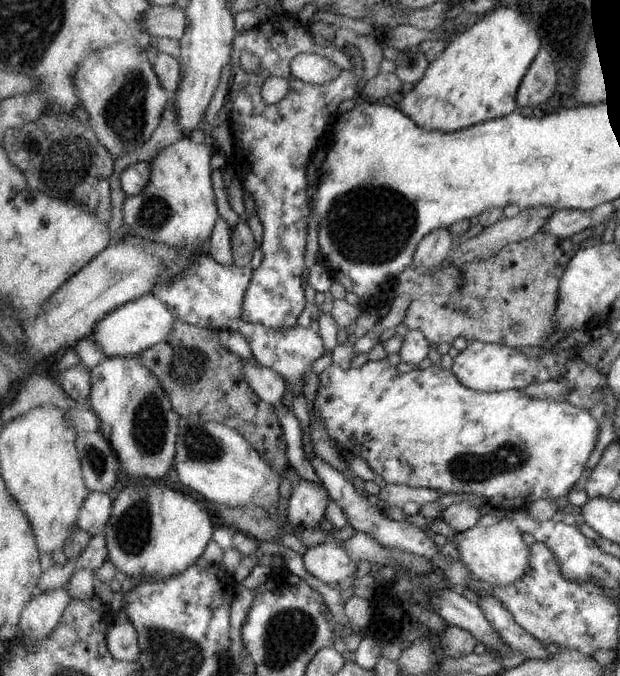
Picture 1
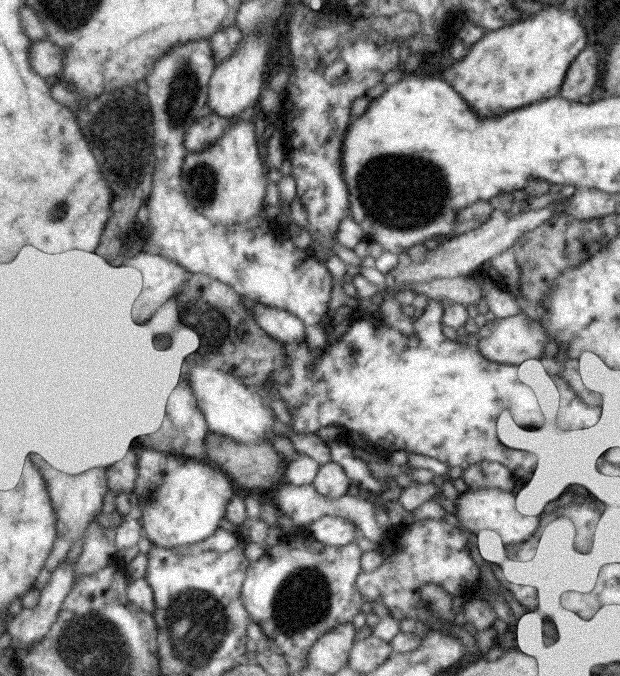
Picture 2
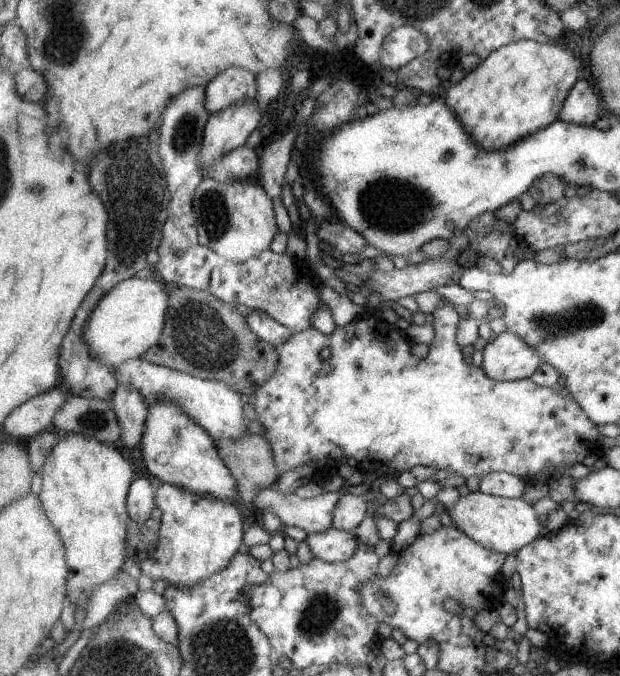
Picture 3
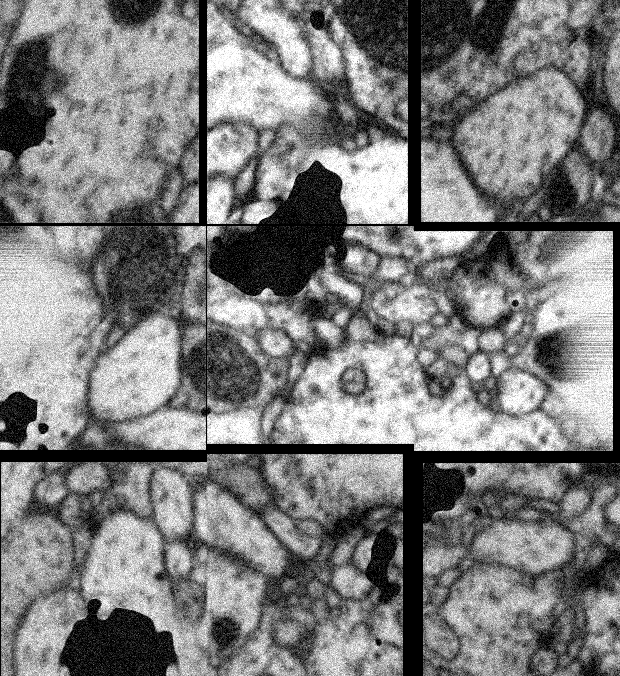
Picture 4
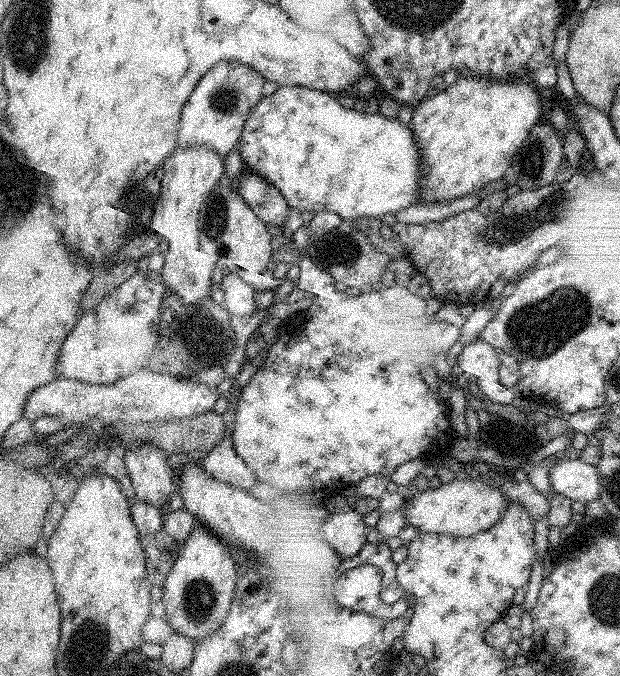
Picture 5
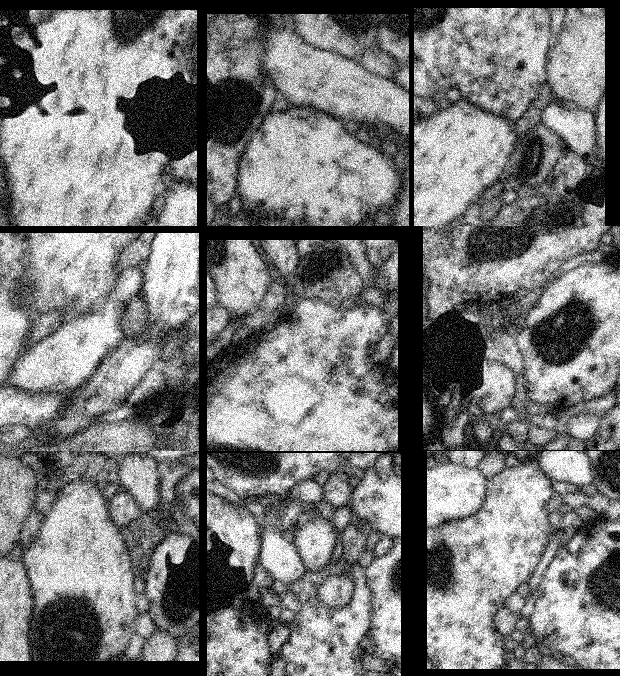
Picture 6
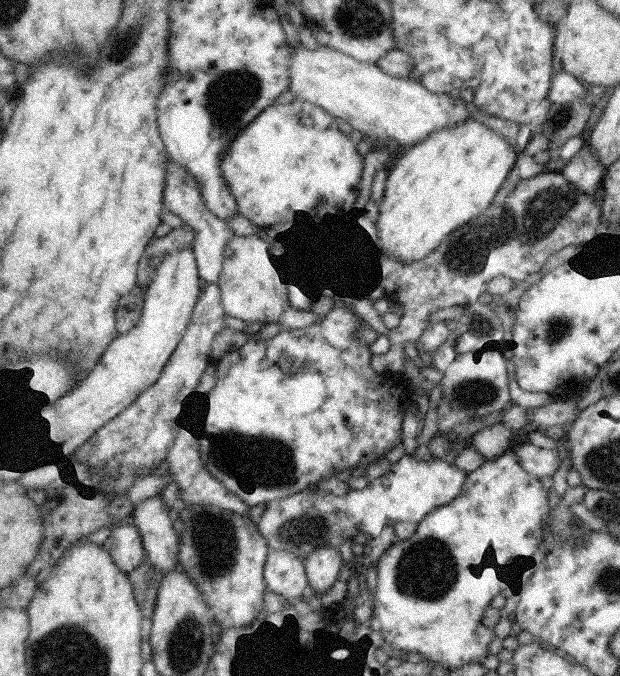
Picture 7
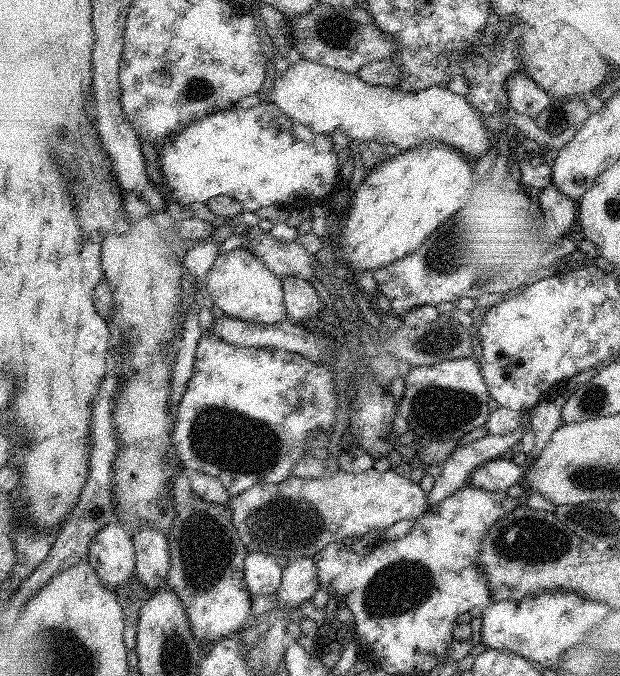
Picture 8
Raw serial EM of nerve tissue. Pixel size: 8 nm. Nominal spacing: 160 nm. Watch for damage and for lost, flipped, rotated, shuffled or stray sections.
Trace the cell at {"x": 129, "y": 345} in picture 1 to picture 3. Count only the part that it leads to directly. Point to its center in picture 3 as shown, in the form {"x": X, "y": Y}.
{"x": 130, "y": 320}

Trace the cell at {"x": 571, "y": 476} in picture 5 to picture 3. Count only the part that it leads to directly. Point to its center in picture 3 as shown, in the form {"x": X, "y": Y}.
{"x": 606, "y": 489}

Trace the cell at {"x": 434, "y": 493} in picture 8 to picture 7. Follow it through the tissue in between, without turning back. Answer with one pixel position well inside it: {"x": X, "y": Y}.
{"x": 494, "y": 441}

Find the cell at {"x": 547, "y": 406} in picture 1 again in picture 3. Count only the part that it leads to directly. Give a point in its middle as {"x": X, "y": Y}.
{"x": 373, "y": 405}

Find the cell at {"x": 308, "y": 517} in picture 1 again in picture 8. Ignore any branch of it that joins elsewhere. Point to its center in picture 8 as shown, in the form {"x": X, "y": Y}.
{"x": 302, "y": 581}

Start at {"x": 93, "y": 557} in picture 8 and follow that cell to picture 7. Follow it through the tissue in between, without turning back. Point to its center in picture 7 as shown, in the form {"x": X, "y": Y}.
{"x": 126, "y": 545}

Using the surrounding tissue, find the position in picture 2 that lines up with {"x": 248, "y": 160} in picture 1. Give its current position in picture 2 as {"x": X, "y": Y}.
{"x": 291, "y": 119}

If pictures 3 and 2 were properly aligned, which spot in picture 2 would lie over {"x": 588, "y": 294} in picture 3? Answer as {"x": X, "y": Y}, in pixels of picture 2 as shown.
{"x": 578, "y": 284}

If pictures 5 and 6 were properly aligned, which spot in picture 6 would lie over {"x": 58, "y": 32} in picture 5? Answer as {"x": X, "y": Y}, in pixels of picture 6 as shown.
{"x": 58, "y": 47}

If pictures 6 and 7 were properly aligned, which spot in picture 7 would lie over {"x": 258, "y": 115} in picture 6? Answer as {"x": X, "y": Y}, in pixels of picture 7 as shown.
{"x": 259, "y": 112}

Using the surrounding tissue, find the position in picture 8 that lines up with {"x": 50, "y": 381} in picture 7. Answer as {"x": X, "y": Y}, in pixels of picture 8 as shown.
{"x": 35, "y": 372}

